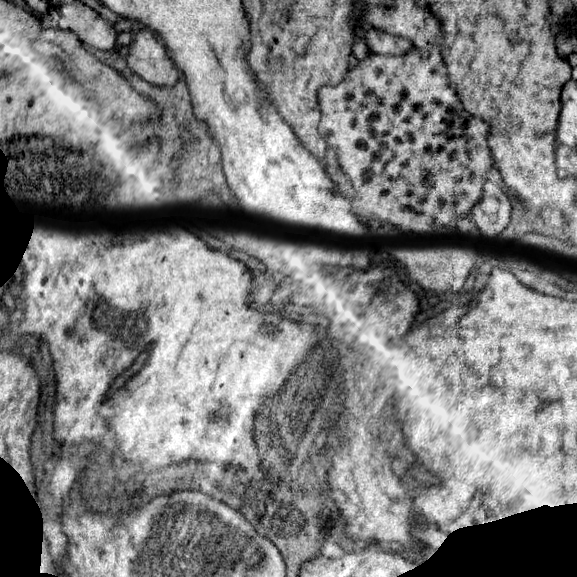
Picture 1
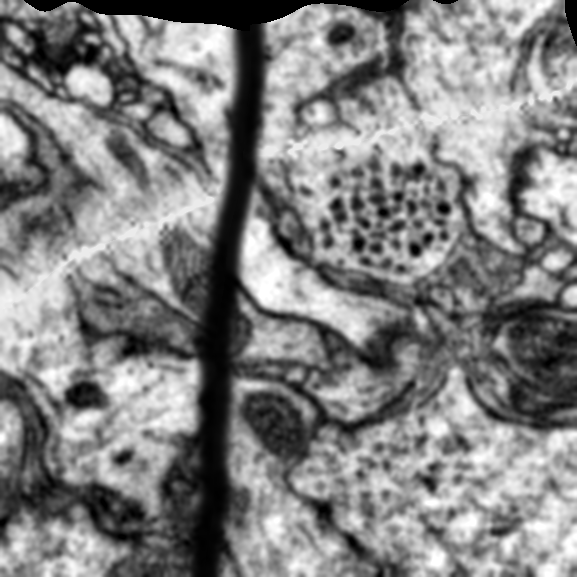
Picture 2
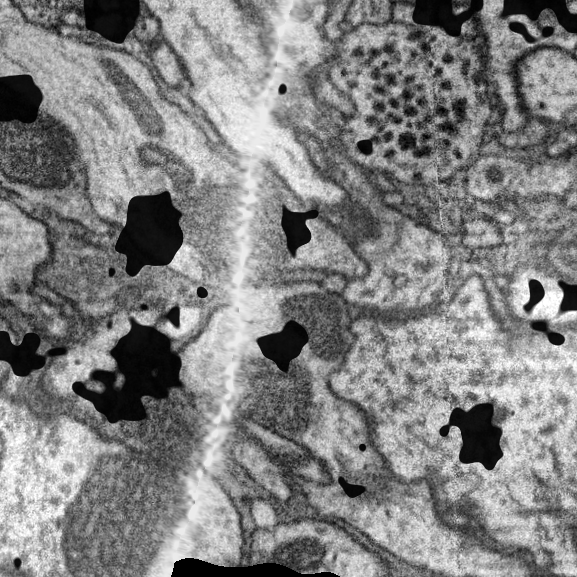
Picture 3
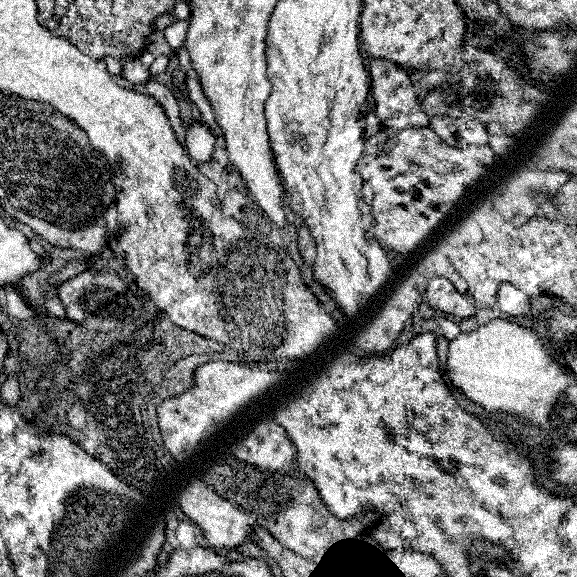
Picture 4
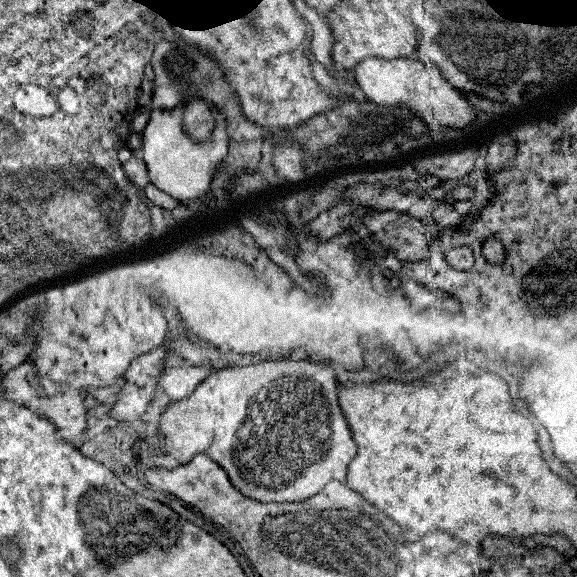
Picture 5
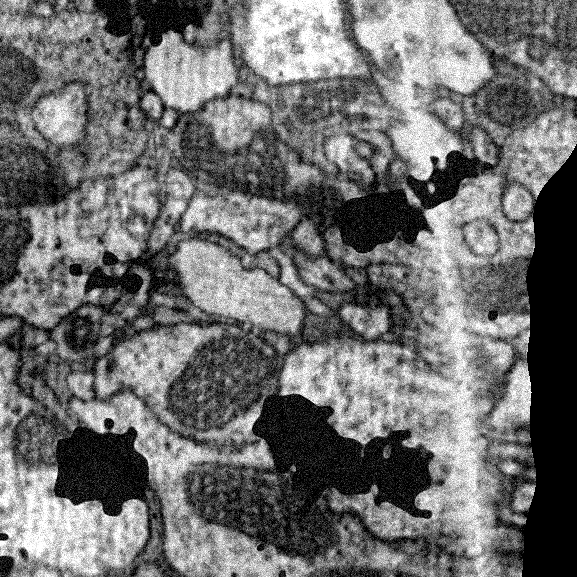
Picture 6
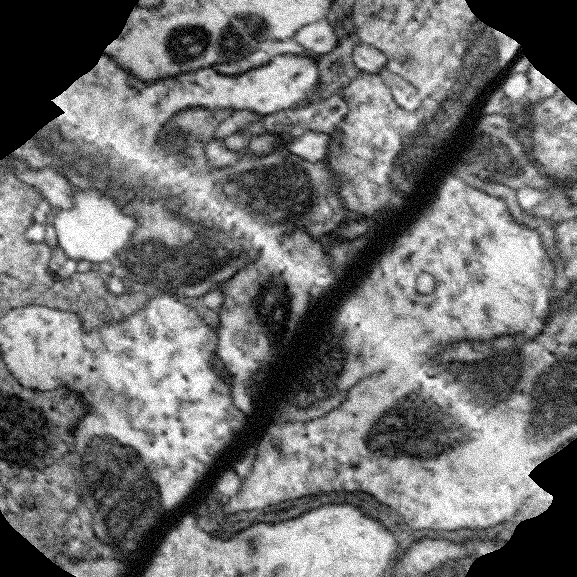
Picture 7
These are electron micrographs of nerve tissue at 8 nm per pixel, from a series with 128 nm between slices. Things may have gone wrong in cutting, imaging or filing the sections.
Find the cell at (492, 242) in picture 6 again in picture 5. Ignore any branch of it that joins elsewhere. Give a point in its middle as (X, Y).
(493, 250)

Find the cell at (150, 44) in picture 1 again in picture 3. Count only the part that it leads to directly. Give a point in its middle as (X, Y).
(170, 70)

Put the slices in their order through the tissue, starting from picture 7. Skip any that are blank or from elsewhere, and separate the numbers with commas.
7, 6, 5, 4, 3, 2, 1

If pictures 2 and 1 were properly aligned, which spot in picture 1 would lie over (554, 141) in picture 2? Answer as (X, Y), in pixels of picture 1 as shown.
(573, 76)

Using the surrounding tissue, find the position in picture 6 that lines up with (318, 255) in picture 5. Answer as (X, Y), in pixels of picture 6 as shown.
(309, 241)

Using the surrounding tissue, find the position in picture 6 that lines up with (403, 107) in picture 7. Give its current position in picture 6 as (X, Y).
(471, 228)

